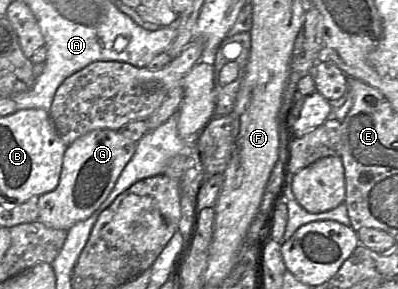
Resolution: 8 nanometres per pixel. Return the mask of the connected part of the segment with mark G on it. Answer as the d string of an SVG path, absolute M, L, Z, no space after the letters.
M110 129L93 130L77 138L65 150L57 187L37 198L37 221L67 231L76 223L90 217L114 188L135 149L135 142L119 131Z

